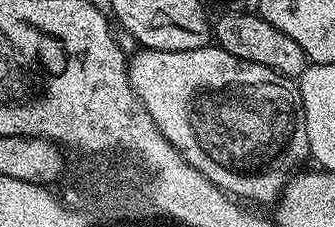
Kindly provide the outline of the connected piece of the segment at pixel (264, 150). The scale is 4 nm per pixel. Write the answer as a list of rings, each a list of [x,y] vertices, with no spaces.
[[[215,43],[194,51],[141,48],[139,52],[131,54],[128,78],[165,139],[210,183],[233,198],[279,202],[297,176],[296,168],[310,157],[299,84],[270,67],[262,67],[262,63],[238,59]]]

